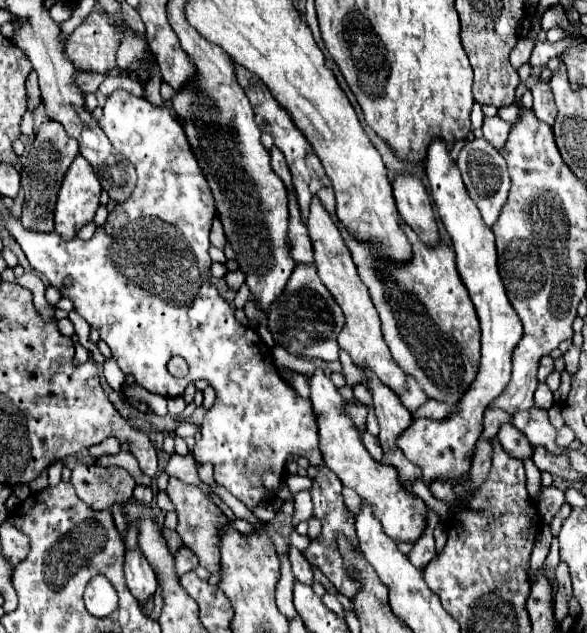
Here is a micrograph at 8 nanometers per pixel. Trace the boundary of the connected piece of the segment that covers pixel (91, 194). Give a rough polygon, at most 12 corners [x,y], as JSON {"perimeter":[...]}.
{"perimeter":[[77,156],[57,194],[55,232],[65,240],[93,220],[101,184]]}

